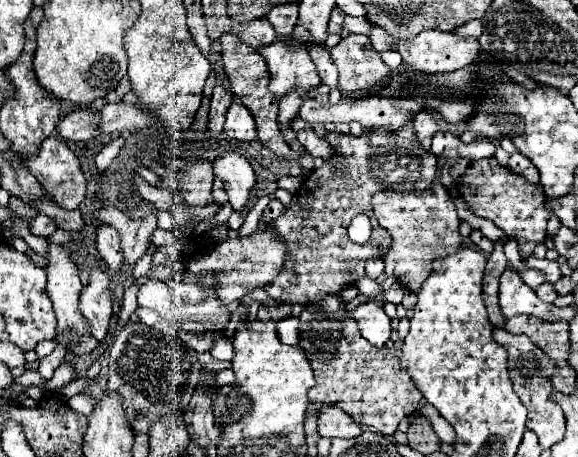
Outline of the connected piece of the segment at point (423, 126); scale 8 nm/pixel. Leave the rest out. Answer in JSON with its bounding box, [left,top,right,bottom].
[414,108,438,150]

